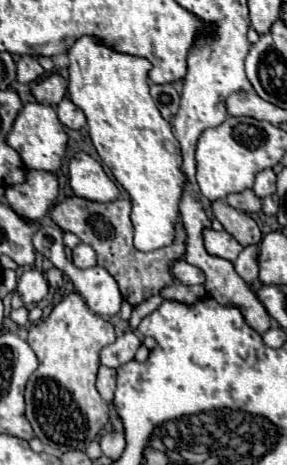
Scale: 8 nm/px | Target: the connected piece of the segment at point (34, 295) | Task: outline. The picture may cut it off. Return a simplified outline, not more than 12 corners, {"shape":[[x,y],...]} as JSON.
{"shape":[[27,269],[17,281],[17,293],[27,307],[47,295],[47,279]]}

